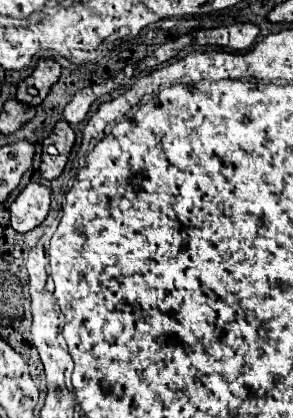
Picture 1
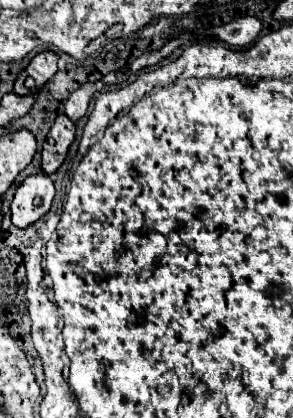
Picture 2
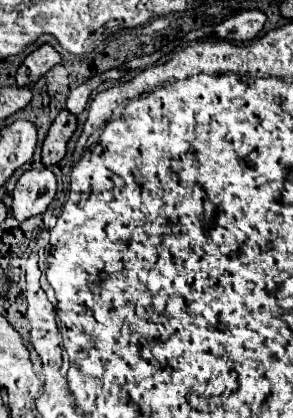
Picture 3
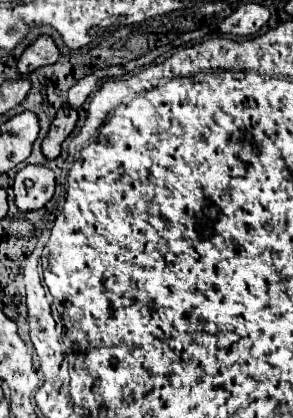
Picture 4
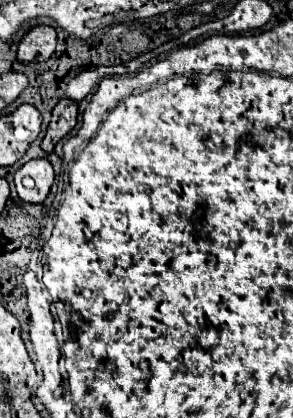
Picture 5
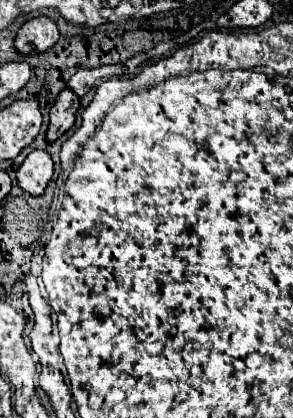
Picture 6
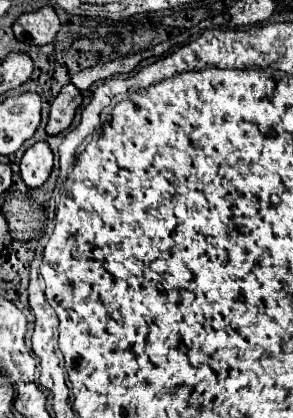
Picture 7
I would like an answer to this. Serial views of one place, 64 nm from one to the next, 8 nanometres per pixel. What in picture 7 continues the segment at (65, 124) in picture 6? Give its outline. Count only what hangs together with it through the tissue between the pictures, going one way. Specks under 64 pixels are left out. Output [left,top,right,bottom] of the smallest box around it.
[46,84,82,134]

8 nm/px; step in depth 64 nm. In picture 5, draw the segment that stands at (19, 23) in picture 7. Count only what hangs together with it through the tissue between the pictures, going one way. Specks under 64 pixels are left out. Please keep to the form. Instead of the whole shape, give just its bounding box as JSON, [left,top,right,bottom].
[18,26,56,62]

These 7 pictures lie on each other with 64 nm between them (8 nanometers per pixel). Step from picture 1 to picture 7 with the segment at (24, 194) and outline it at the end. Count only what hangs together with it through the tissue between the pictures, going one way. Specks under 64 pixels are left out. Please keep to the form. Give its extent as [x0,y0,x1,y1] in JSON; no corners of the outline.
[20,140,52,188]

